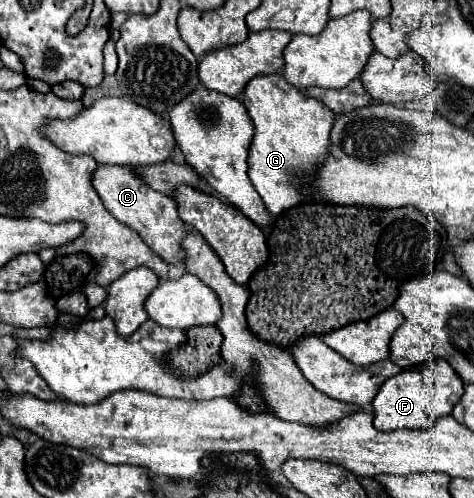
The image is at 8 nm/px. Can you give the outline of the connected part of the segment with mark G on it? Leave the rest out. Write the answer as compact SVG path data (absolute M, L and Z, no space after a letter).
M282 73L254 77L242 93L242 103L254 123L254 139L248 157L250 181L266 209L272 215L280 215L288 207L308 201L310 193L300 189L300 185L310 183L330 155L334 113L324 107L324 103L310 99L292 87Z

